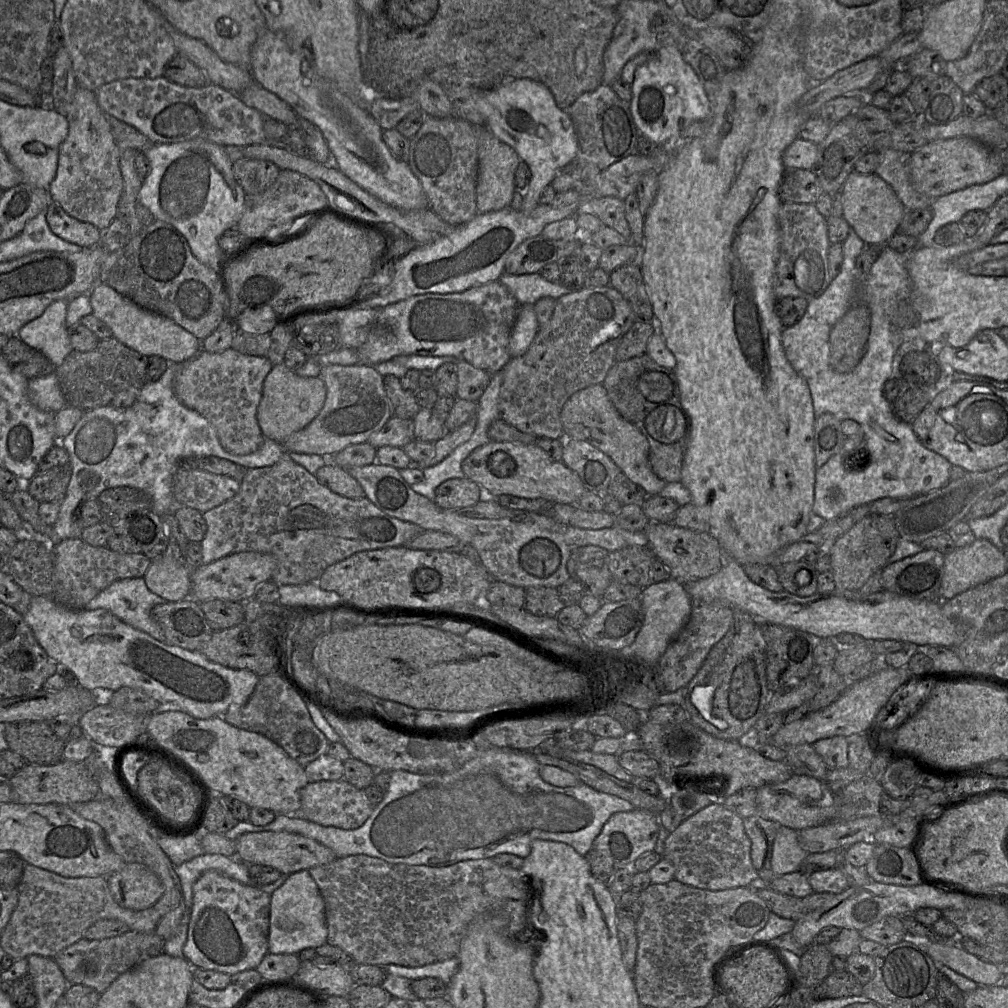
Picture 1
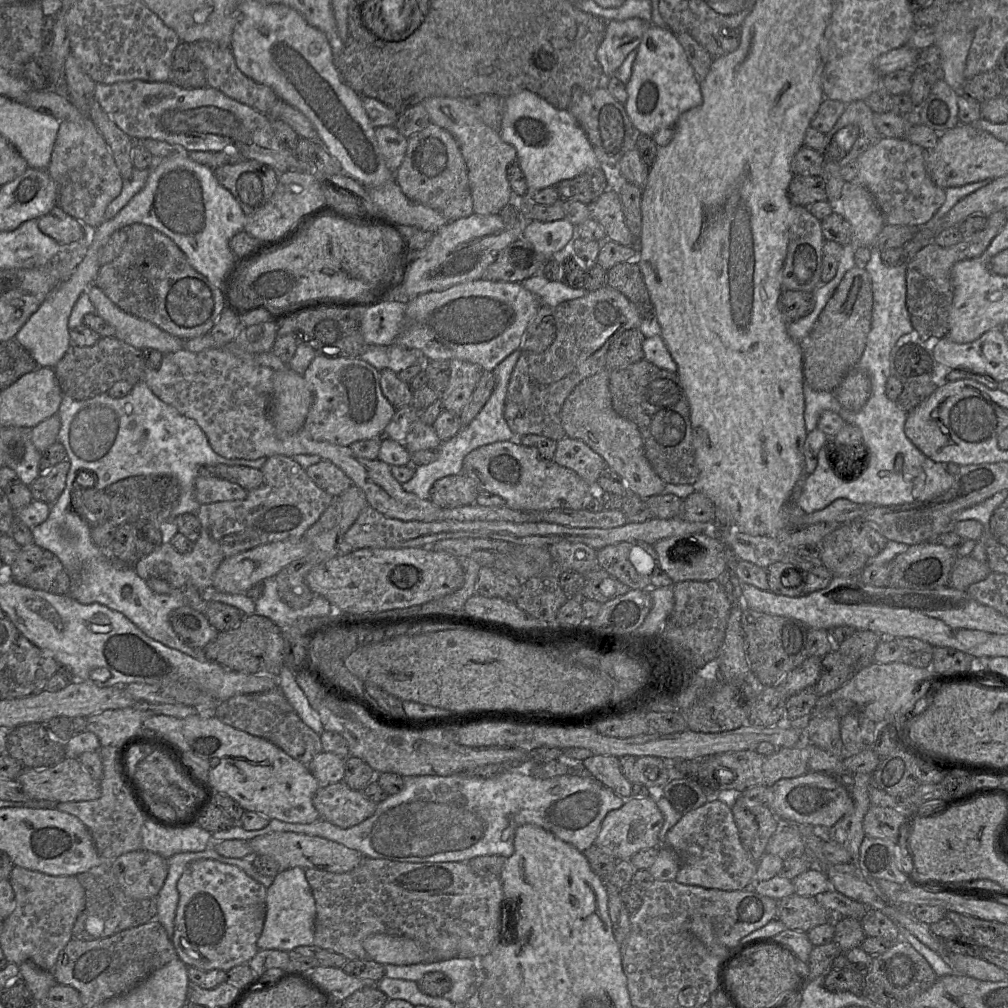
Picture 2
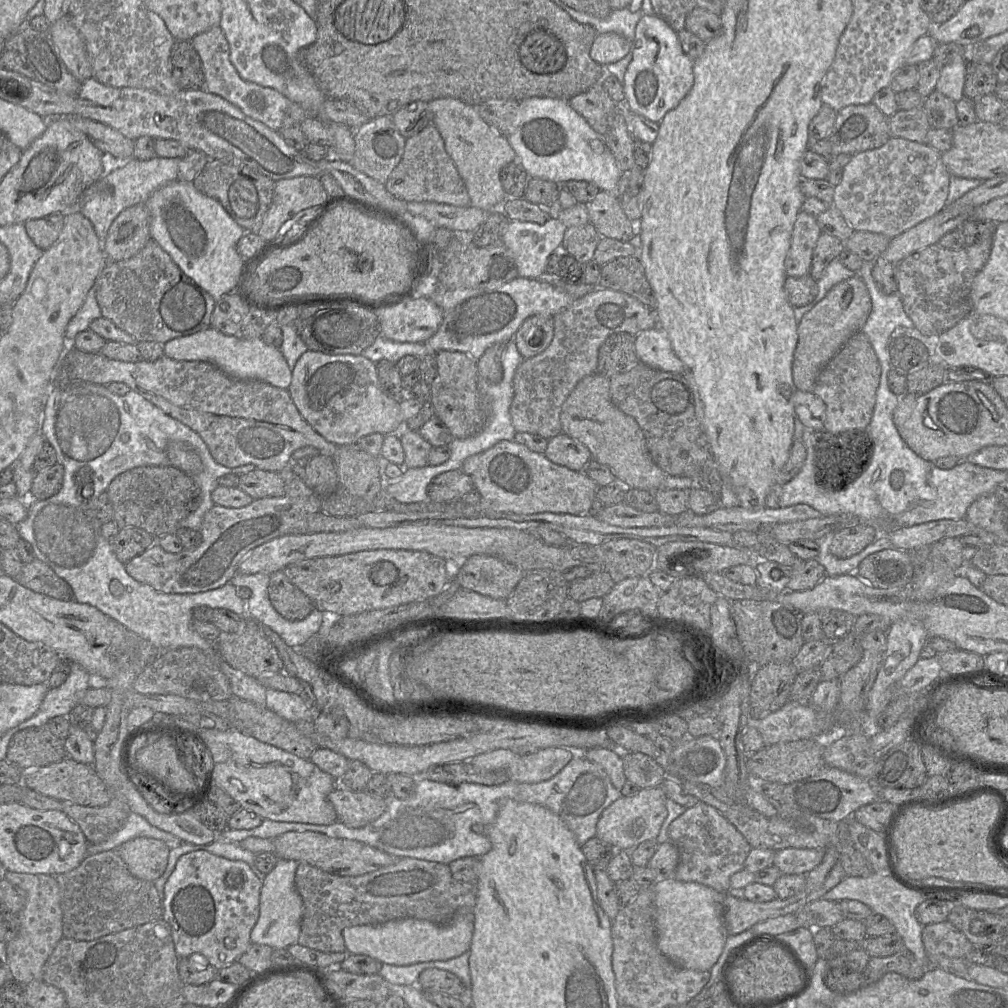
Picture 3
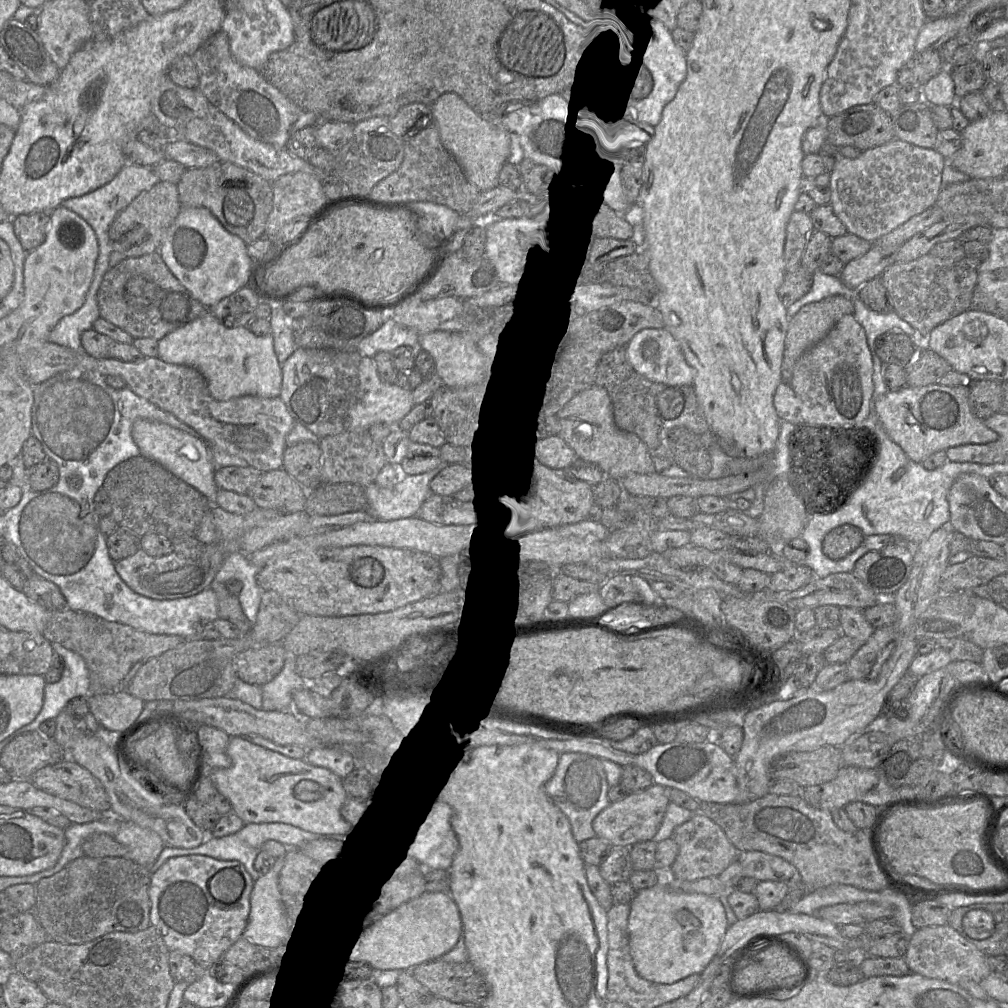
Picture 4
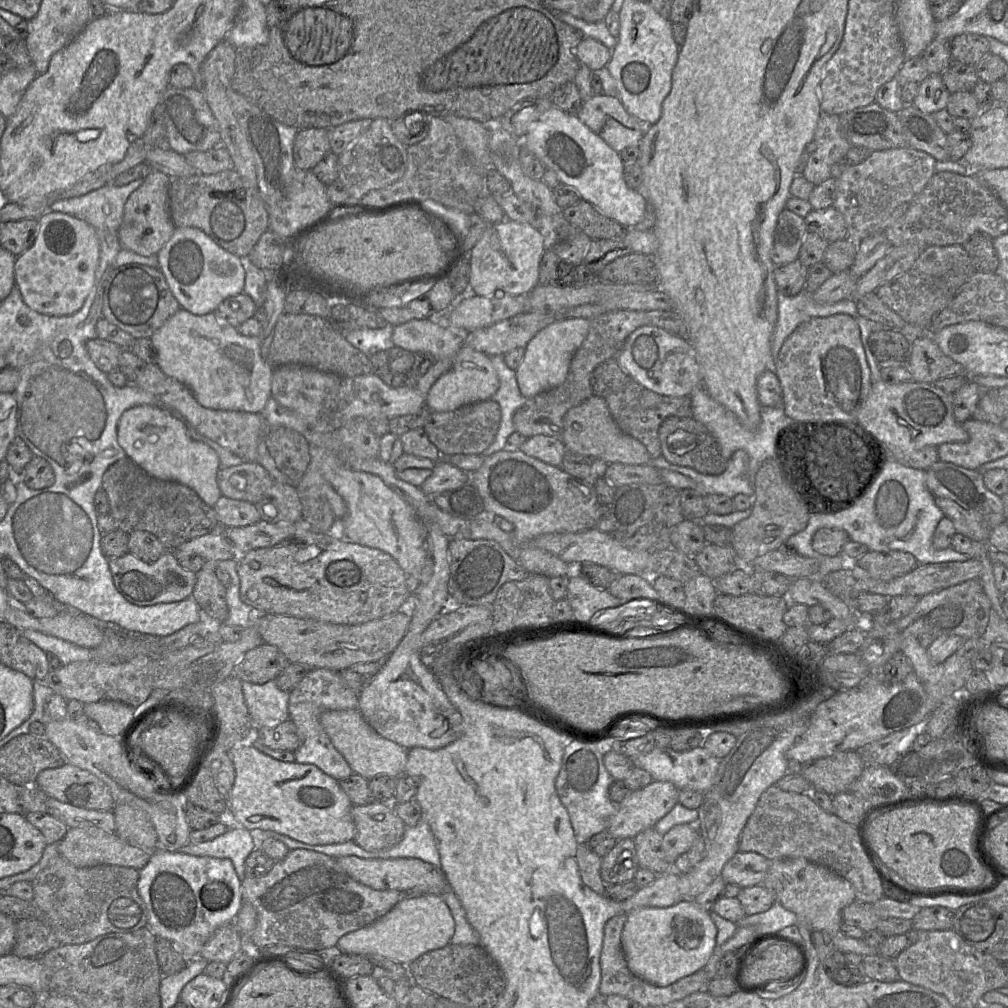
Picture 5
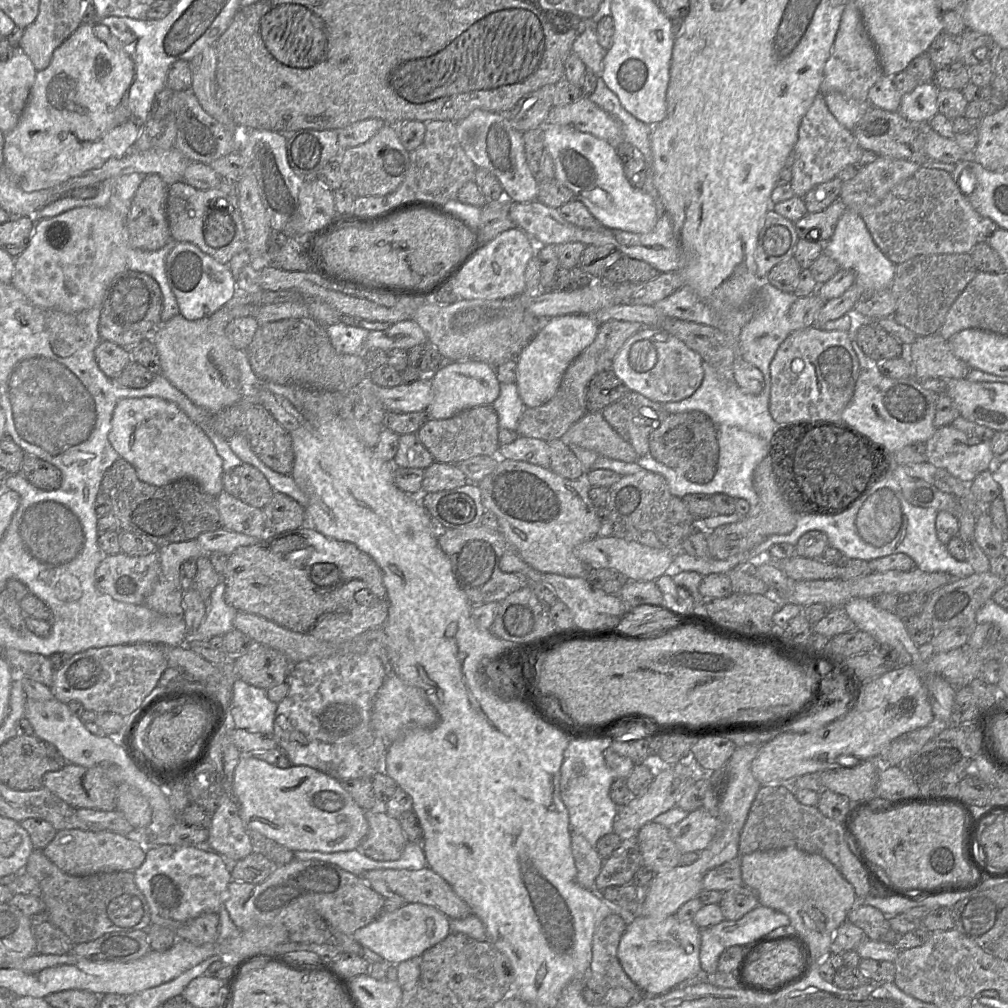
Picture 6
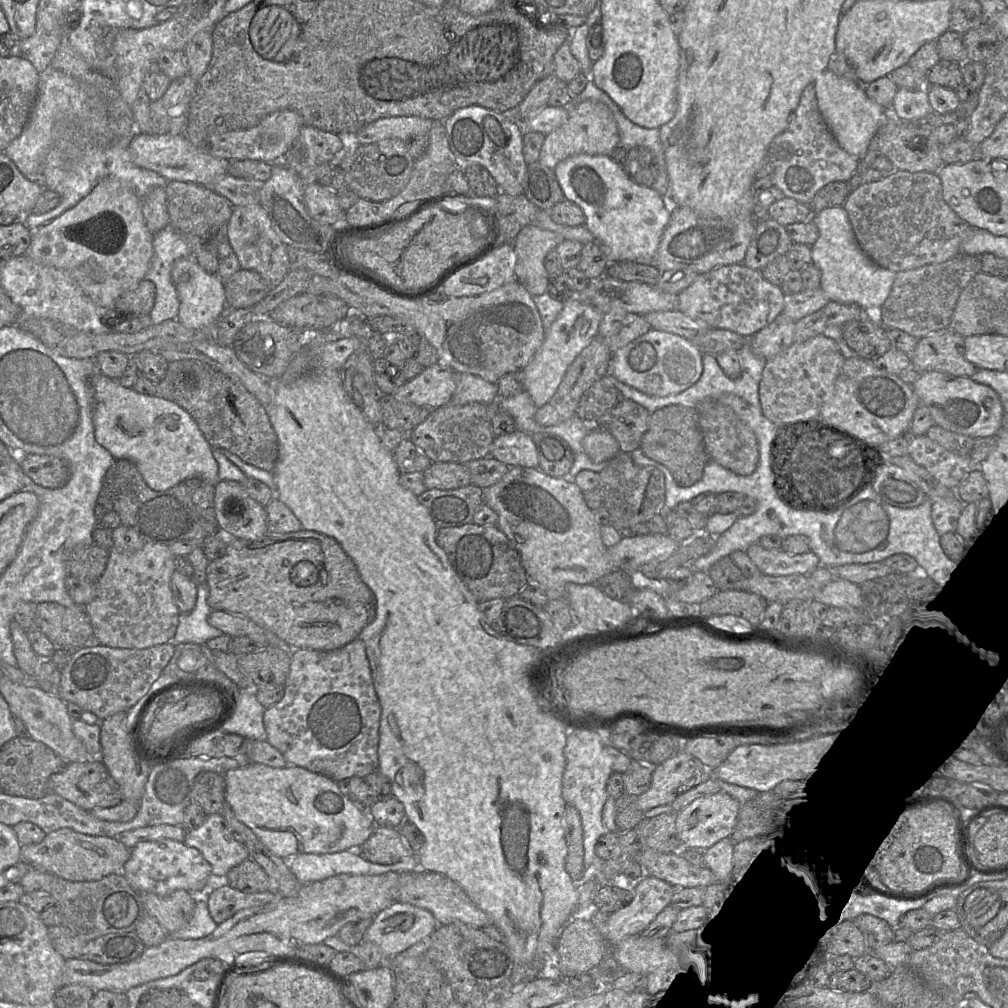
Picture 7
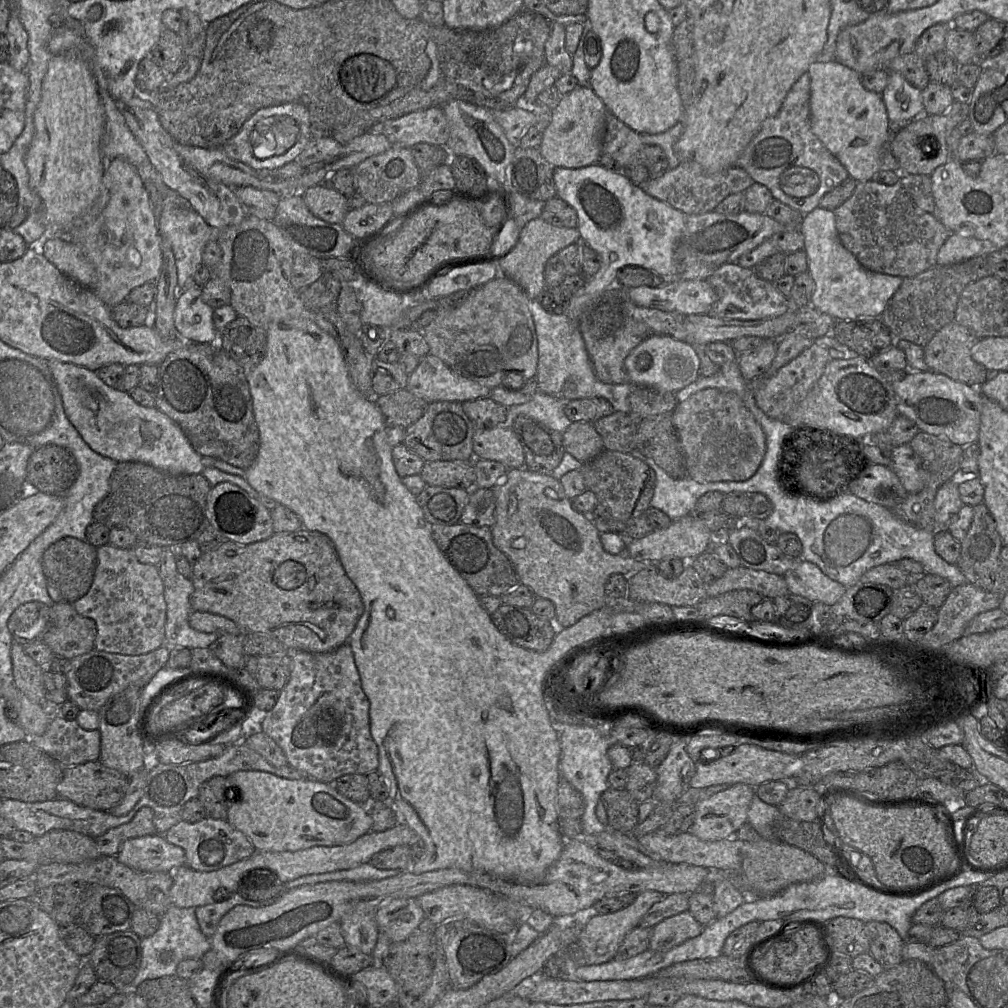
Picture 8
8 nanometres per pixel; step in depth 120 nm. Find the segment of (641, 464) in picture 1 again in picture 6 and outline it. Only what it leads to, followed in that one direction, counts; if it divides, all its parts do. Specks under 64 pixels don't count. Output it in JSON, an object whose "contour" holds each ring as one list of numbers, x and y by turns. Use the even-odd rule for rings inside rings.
{"contour":[[587,412,560,440,624,462,637,462,640,457,633,446,612,428,602,412]]}

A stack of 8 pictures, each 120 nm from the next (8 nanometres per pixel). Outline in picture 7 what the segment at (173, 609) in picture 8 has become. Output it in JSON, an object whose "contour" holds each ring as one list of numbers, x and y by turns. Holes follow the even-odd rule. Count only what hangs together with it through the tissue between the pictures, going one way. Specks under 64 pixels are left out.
{"contour":[[198,584,195,607,189,613,180,613,173,643,205,644,212,638,224,635,222,631,208,623,208,616,212,612,207,603,208,595,207,584]]}

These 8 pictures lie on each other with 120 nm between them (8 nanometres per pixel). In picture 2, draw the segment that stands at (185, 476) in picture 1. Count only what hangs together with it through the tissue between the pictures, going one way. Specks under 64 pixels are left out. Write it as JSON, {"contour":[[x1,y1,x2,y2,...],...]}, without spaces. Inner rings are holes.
{"contour":[[198,475,194,482,195,498,200,505,242,500,248,491,236,483,220,477,204,477]]}

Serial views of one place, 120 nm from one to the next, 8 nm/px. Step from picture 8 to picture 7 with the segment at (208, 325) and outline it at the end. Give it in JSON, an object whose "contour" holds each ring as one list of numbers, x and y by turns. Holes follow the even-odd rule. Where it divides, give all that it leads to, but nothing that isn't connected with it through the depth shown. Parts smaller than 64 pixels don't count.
{"contour":[[193,256,178,259,171,270,171,278,179,298,176,320,188,329,200,329,217,322,226,305,224,281,215,273,206,272]]}

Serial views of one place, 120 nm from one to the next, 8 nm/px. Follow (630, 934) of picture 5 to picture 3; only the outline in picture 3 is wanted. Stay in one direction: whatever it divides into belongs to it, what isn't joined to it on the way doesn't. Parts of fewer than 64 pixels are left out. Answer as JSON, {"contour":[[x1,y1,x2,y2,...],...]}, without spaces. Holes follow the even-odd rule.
{"contour":[[674,877,658,879,653,890,659,950,682,968,709,971,720,957,729,935,724,922,724,893]]}

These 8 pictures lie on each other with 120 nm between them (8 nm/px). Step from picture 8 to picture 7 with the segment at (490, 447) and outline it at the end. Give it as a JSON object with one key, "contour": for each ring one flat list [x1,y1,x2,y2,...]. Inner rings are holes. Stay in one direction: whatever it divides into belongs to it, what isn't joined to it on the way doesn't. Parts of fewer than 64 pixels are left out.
{"contour":[[518,429,494,438,490,456,510,466,538,468,539,457,531,434]]}

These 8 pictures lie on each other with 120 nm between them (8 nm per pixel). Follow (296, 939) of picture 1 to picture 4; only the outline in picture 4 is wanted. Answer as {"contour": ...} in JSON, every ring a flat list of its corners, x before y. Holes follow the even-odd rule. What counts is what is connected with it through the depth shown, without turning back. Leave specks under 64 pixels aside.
{"contour":[[284,856,265,875,254,882,250,895,250,915,242,934,257,947,273,948,282,941,285,931,285,914,279,890,279,875]]}

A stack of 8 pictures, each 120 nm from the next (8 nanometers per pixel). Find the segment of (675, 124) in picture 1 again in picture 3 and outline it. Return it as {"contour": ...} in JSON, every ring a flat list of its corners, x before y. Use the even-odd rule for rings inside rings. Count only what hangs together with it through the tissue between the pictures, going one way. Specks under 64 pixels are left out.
{"contour":[[656,14,643,15,637,23,632,53,633,58,623,80,625,104,631,111,659,123,691,90,694,82,693,60,683,51,677,33]]}

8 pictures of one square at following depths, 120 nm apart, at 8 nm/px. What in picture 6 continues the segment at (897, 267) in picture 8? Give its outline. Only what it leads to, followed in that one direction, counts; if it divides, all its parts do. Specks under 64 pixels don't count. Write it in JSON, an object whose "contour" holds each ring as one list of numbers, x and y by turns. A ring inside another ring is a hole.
{"contour":[[921,167,913,176,895,186,878,205,859,213,881,252,898,265,918,255,971,253,980,242,999,227,991,219,980,215,961,192,951,173]]}

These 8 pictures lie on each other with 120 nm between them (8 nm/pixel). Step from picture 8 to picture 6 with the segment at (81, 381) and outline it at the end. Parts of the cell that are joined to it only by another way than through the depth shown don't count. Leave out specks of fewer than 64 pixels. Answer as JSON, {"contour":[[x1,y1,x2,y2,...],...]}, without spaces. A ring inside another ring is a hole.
{"contour":[[147,396,120,399,112,414,108,440,119,456,133,466,138,478,143,482,162,486,180,479,191,479,215,497,223,490,222,458,203,429,173,402]]}

